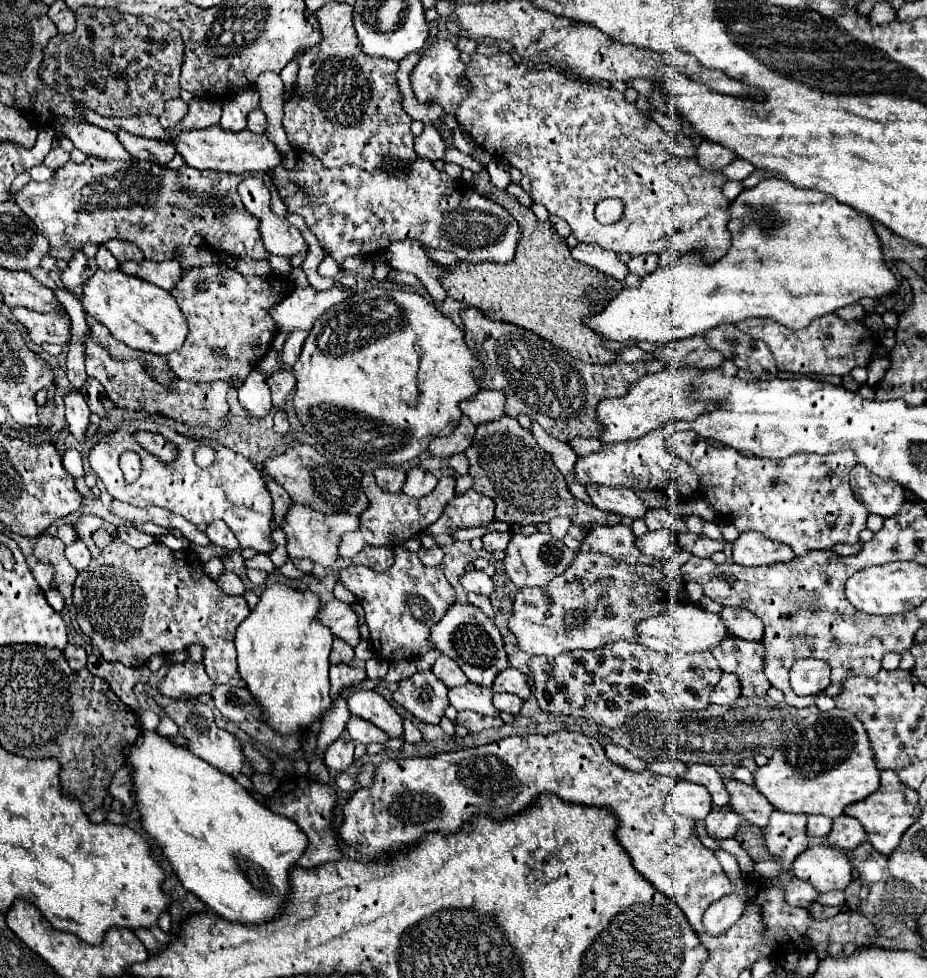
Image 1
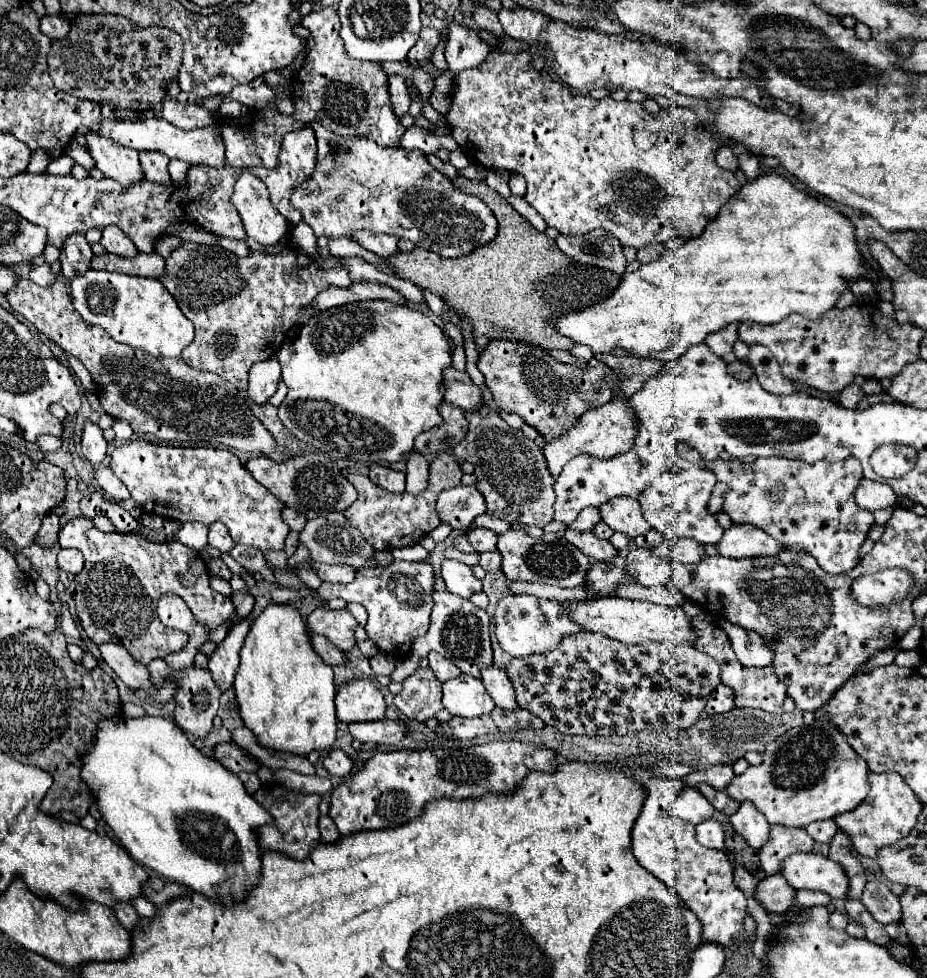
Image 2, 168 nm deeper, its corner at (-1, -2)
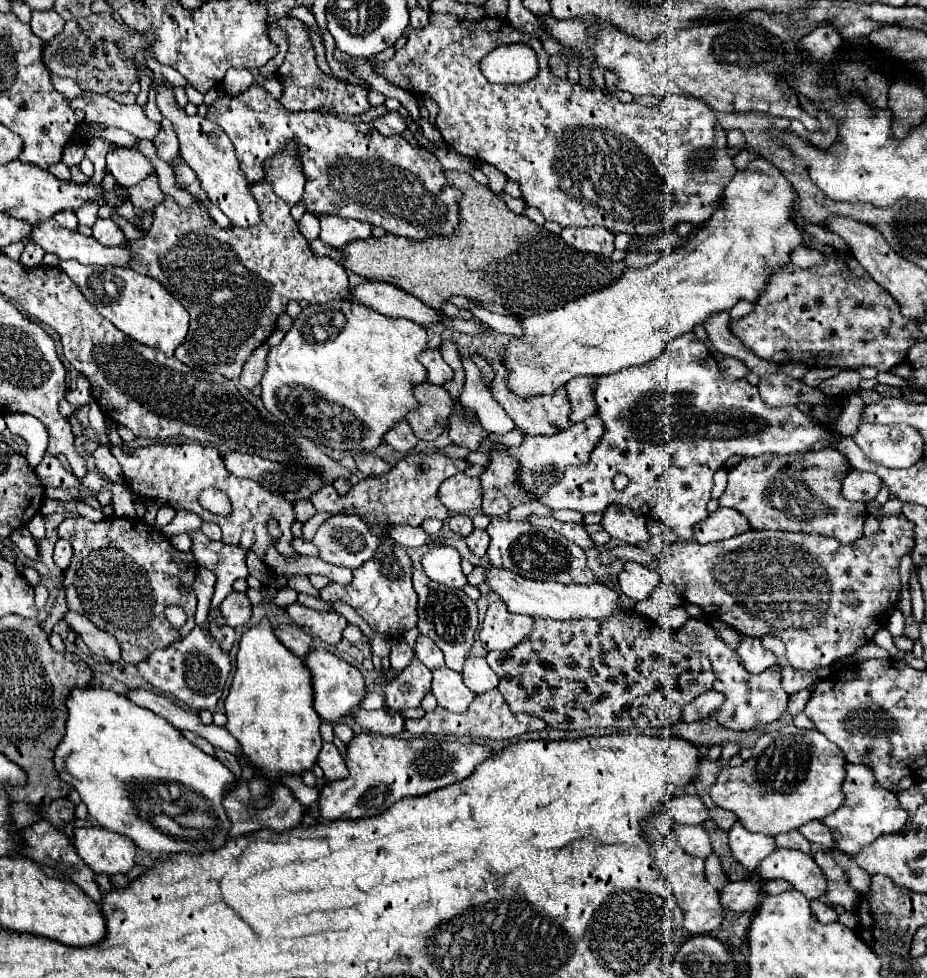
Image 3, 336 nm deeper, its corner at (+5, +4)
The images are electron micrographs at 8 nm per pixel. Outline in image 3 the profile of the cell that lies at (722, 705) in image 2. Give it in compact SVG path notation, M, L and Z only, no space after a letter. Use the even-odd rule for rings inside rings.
M713 689L695 697L691 703L687 703L683 707L683 717L681 721L683 723L693 723L693 721L701 721L701 719L707 719L717 707L719 703L723 703L723 695L721 693L715 693Z

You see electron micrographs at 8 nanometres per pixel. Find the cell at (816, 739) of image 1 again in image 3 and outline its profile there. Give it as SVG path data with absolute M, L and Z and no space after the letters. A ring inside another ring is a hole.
M789 725L779 727L777 731L771 733L763 733L757 745L753 747L751 759L743 761L743 765L739 767L725 765L717 777L717 783L713 785L711 799L717 807L735 813L747 831L775 837L777 833L799 829L801 825L813 819L823 819L833 811L837 811L839 805L843 805L841 793L843 777L845 777L845 761L837 745L827 741L827 737L823 737L823 733L819 731L795 729L795 725Z

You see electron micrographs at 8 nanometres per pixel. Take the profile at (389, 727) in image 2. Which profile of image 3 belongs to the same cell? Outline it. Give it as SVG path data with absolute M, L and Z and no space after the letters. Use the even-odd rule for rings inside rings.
M387 707L377 709L377 711L357 711L355 723L369 733L377 735L399 735L405 731L405 719L401 717L399 711L391 711Z

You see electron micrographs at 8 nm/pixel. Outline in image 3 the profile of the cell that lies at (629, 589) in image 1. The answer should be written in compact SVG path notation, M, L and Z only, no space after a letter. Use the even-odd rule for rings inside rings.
M503 601L489 605L485 621L479 629L479 639L487 651L507 651L515 647L531 631L531 617L509 613Z

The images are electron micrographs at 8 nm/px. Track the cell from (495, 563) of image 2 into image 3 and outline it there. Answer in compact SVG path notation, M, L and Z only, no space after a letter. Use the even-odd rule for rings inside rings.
M473 529L467 537L465 537L467 545L471 547L471 551L477 555L477 557L485 557L487 553L487 545L489 545L489 535L483 531L483 529Z

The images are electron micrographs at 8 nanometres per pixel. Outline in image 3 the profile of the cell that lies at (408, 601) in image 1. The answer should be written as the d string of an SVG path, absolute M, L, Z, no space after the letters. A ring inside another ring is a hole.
M385 539L375 555L353 571L351 585L329 583L325 589L321 589L321 599L327 603L343 601L351 605L371 625L373 631L385 633L393 639L401 637L407 629L417 625L417 597L411 585L411 567L413 565L407 551Z

